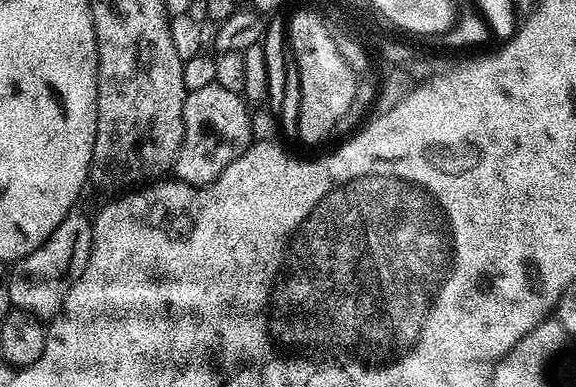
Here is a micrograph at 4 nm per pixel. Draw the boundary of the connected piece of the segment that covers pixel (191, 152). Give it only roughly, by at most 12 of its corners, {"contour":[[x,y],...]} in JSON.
{"contour":[[217,83],[183,105],[172,174],[207,185],[254,142],[250,108]]}

